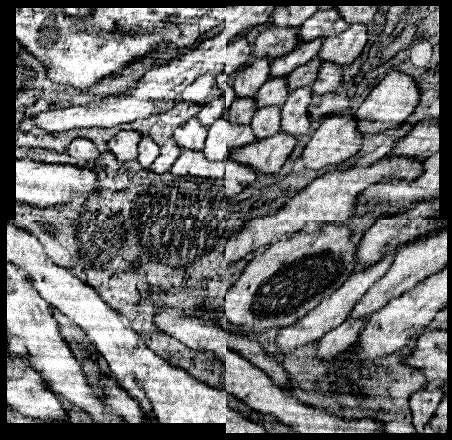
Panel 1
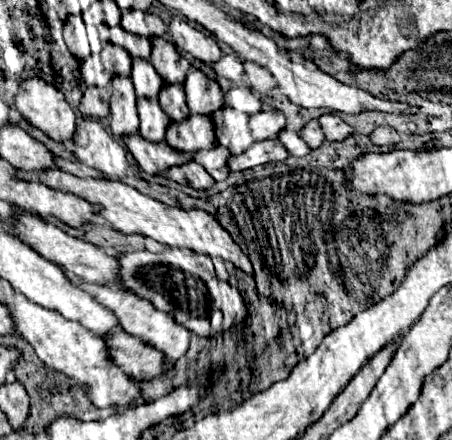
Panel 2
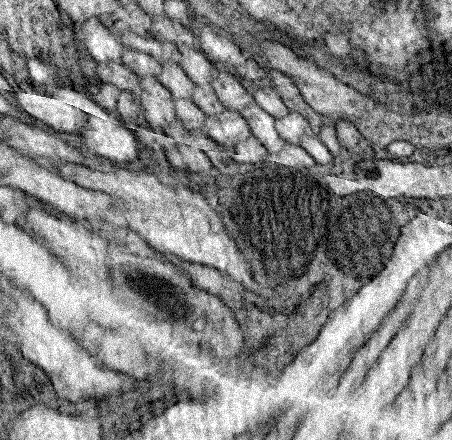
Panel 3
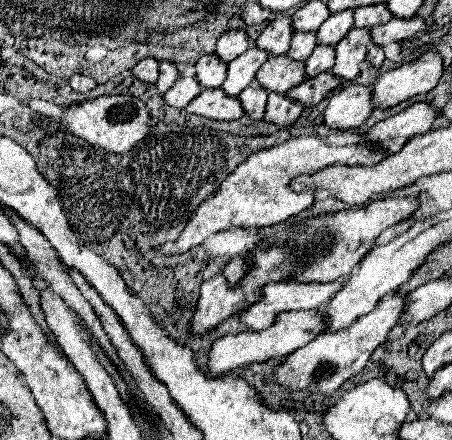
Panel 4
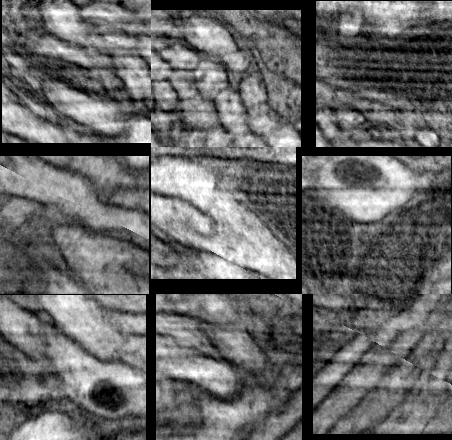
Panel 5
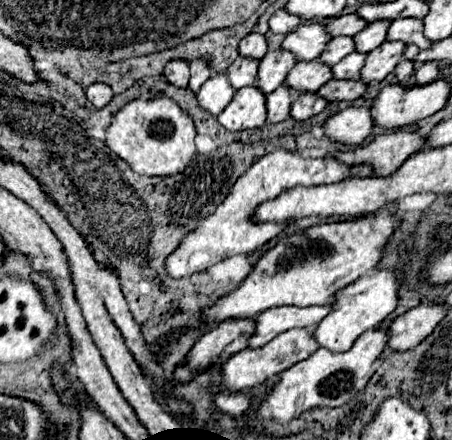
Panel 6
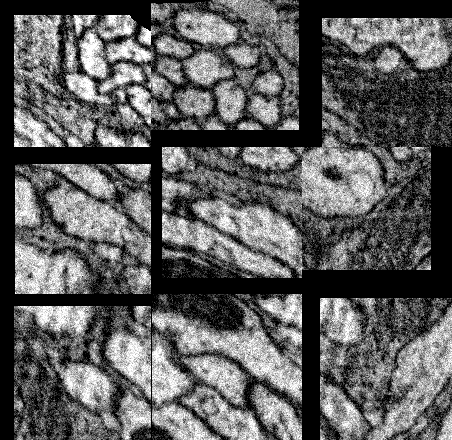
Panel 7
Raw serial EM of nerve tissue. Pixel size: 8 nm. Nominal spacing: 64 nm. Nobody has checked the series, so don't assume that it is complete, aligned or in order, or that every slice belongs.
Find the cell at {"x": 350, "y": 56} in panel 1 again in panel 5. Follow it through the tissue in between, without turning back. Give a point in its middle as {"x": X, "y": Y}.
{"x": 61, "y": 22}

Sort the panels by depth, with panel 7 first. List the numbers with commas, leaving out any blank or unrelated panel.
7, 6, 5, 4, 3, 2, 1

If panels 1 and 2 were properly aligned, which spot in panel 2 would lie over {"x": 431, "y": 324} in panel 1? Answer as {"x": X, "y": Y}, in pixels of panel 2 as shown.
{"x": 13, "y": 336}

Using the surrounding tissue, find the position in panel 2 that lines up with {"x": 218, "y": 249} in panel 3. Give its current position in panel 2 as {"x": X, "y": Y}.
{"x": 228, "y": 242}

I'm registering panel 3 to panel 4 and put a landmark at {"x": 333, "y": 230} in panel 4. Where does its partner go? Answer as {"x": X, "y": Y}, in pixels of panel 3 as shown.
{"x": 125, "y": 260}

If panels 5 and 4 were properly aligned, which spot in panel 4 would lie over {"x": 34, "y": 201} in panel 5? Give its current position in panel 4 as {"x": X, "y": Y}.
{"x": 430, "y": 176}

